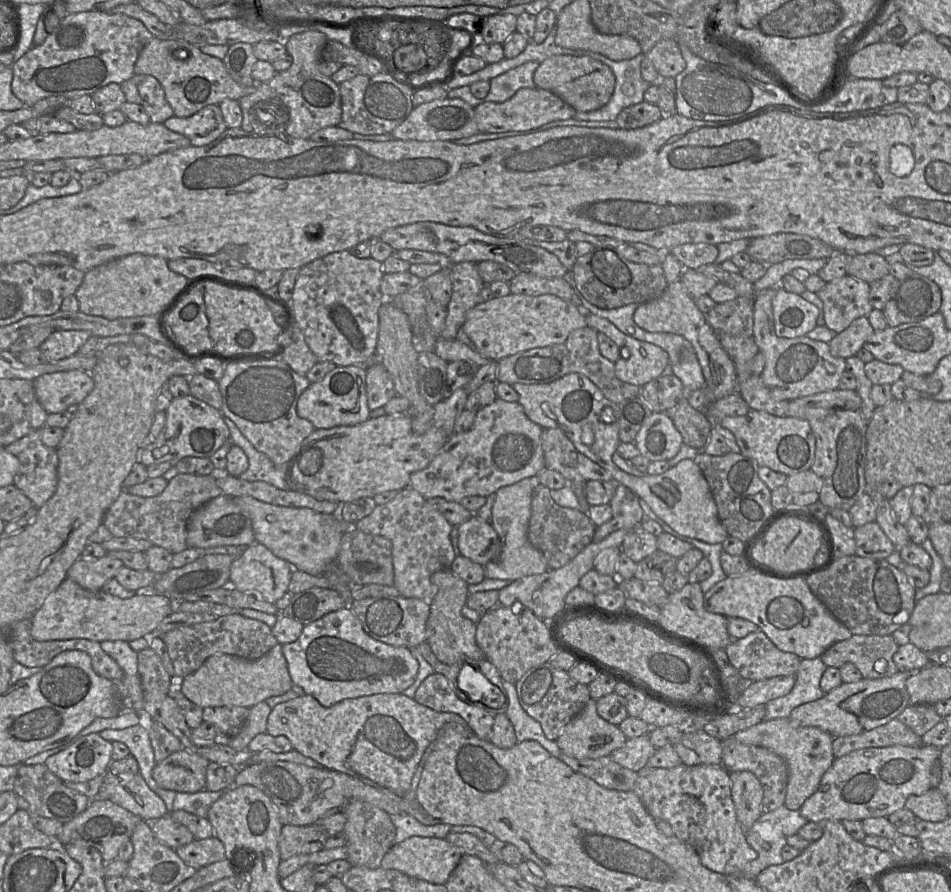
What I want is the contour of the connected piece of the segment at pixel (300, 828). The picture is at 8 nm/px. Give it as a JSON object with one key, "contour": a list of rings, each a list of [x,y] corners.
{"contour":[[[283,825],[278,838],[281,860],[323,849],[327,836],[312,825]]]}

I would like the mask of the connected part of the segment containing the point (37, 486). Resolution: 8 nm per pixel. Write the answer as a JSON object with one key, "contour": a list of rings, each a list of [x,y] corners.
{"contour":[[[41,428],[28,433],[4,448],[19,460],[19,469],[13,484],[32,501],[34,507],[40,508],[52,497],[57,488],[58,456],[56,449],[48,448],[42,443]]]}

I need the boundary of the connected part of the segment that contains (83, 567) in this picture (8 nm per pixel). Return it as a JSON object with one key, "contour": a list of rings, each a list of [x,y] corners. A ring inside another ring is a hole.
{"contour":[[[107,554],[98,559],[80,557],[69,568],[67,578],[87,590],[98,591],[108,580],[115,578],[122,566],[124,565],[121,560]]]}

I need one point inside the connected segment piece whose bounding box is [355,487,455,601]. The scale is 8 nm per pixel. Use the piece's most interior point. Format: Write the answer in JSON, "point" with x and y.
{"point":[421,542]}

